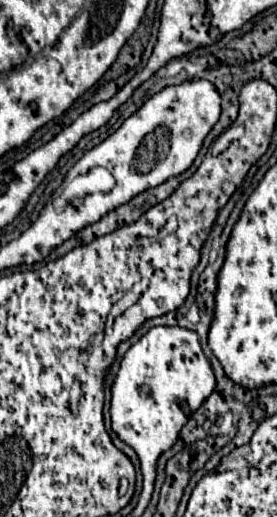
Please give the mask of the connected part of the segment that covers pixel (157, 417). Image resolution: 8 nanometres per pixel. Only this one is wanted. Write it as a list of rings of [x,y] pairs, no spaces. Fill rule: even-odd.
[[[153,327],[125,353],[111,385],[111,429],[137,453],[145,491],[153,491],[159,455],[173,447],[183,423],[189,419],[187,413],[199,409],[213,389],[211,363],[191,329]]]

